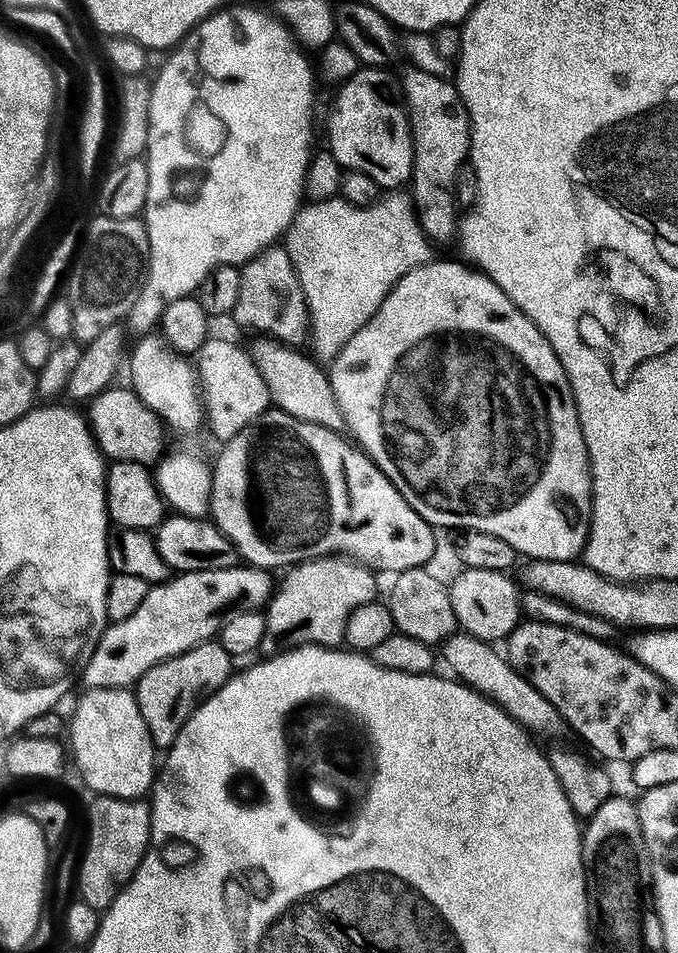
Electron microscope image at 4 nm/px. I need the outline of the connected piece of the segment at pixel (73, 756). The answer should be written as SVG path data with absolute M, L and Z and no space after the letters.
M88 688L85 696L76 704L70 716L70 760L76 763L86 787L96 796L113 796L127 800L139 800L151 793L158 775L158 749L152 743L142 710L138 710L135 695L127 688Z

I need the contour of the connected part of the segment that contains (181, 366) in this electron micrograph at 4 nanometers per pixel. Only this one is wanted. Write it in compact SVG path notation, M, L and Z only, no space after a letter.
M149 334L139 337L135 341L136 349L132 352L132 381L131 387L140 395L142 402L150 406L160 415L169 429L176 432L196 432L205 427L206 411L205 401L202 399L201 383L198 379L197 369L187 355L176 352L169 346L168 341L160 334Z

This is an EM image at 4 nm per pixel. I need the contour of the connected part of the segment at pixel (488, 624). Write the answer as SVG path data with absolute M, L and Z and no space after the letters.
M460 570L448 584L450 606L454 606L457 625L467 635L477 636L480 640L489 642L507 641L509 634L521 623L520 611L521 589L515 579L511 580L508 572L498 570Z

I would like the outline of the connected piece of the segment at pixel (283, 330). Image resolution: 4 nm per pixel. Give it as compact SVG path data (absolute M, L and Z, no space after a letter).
M287 247L263 248L254 259L247 260L240 268L242 287L238 293L238 306L231 319L237 320L244 328L264 338L281 340L284 344L300 346L309 339L310 321L306 298L298 282L294 262L290 262Z

